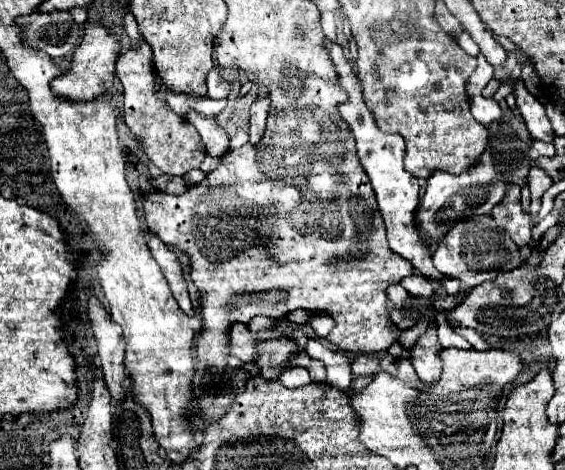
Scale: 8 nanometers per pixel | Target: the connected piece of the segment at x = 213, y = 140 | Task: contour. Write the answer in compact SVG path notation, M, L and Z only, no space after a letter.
M192 112L186 116L186 120L191 123L207 147L207 155L211 157L221 157L223 153L229 151L229 137L216 123L214 116L203 116Z

